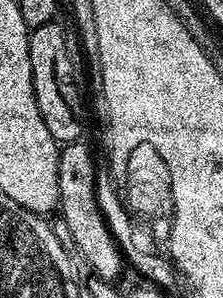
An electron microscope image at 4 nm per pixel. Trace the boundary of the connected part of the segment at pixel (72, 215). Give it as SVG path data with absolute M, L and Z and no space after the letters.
M84 141L65 143L60 147L58 161L58 193L60 194L59 218L66 221L74 247L80 250L88 262L93 276L98 279L116 281L121 278L120 270L126 267L125 256L103 217L97 197L98 163L92 160L92 151Z

